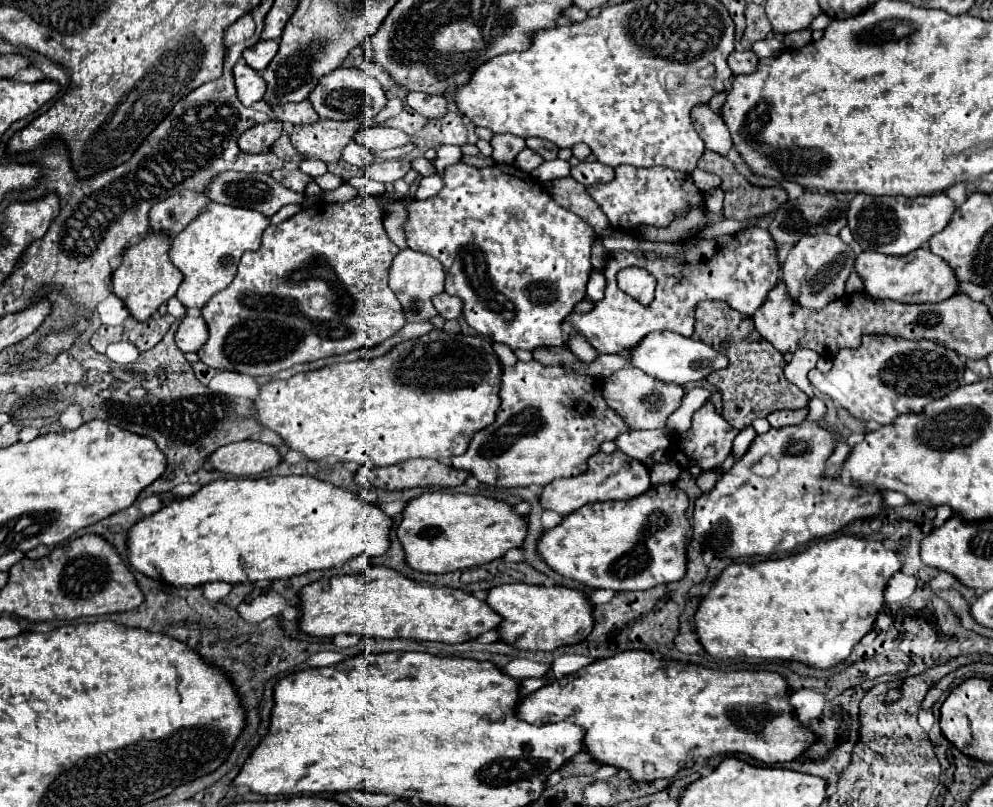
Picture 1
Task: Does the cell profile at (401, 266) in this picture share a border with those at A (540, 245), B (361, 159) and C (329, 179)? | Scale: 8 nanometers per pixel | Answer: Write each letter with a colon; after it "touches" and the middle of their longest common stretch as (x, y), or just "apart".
A: touches (434, 258)
B: apart
C: apart

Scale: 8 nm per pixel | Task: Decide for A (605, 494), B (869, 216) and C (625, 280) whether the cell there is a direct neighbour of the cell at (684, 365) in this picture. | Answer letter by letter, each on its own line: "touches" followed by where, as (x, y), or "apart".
A: apart
B: apart
C: apart

